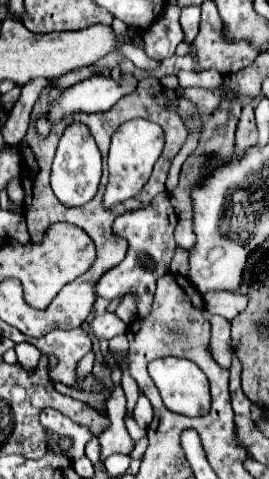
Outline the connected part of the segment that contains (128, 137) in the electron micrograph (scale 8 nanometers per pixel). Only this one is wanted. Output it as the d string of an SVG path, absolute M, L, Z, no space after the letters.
M132 119L120 125L120 129L112 135L112 143L110 143L110 153L108 153L110 177L108 177L102 205L106 209L112 209L118 203L136 197L148 183L154 163L158 161L162 149L164 149L164 131L156 123L144 119Z

